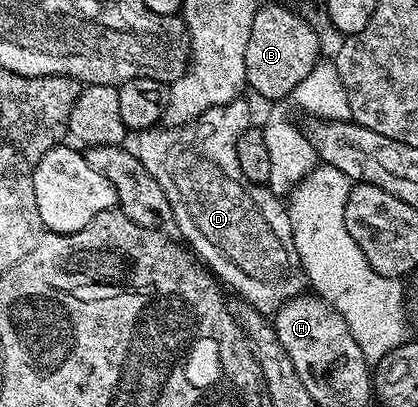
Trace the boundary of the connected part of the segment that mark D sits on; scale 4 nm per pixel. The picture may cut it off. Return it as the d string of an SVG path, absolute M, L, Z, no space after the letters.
M237 99L214 107L196 120L182 125L153 127L137 132L134 152L148 174L158 179L158 187L166 191L175 228L180 228L187 248L205 266L229 265L232 269L225 271L223 284L228 284L234 292L241 293L251 308L257 309L259 313L272 315L291 297L301 296L305 292L306 278L304 270L300 268L300 256L294 247L285 202L270 188L251 185L246 175L242 175L242 167L238 167L238 135L242 135L242 131L249 127L248 105L244 99Z

